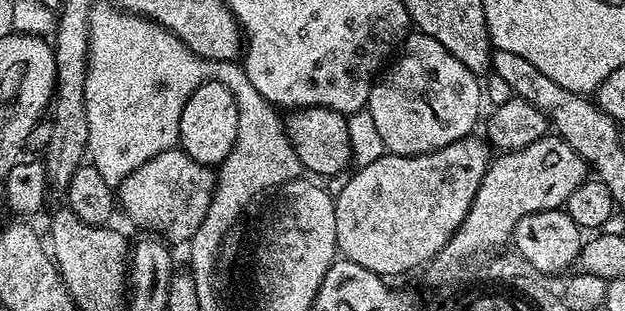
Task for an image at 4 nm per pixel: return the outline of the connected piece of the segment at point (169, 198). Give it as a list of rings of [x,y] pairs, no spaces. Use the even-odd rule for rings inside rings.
[[[175,147],[148,159],[140,167],[136,167],[132,175],[125,177],[116,186],[116,201],[121,212],[123,209],[130,216],[131,223],[139,225],[142,231],[149,231],[170,243],[175,243],[174,241],[186,243],[192,235],[196,235],[196,227],[204,223],[204,215],[208,215],[208,203],[212,203],[216,184],[214,173],[215,170],[211,166],[196,163],[196,159],[183,153],[181,148]]]

